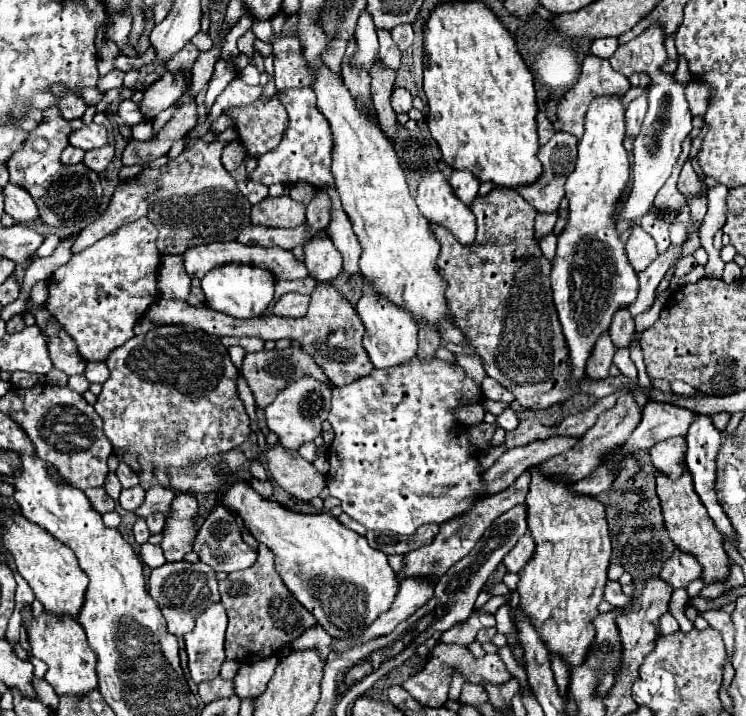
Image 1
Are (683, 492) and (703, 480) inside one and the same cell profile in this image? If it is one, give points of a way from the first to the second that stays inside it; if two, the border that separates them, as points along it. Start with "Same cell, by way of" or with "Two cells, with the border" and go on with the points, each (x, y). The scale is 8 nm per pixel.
Two cells, with the border (686, 468), (690, 473), (691, 483), (695, 493), (699, 496), (699, 501), (706, 507), (707, 513), (718, 527), (719, 533), (722, 533), (724, 537)

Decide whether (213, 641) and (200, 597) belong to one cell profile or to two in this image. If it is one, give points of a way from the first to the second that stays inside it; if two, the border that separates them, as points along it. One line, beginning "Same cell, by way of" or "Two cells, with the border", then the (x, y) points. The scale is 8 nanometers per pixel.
Two cells, with the border (183, 637), (184, 634), (191, 632), (195, 628), (198, 616), (201, 616), (207, 609), (209, 609), (211, 605), (214, 605), (215, 603), (221, 601)

